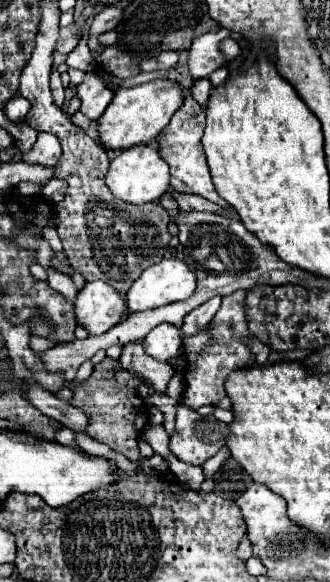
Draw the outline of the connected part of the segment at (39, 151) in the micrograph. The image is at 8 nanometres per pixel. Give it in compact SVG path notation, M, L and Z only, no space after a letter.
M41 132L35 146L23 154L23 162L39 166L55 166L61 156L61 144L53 134Z

